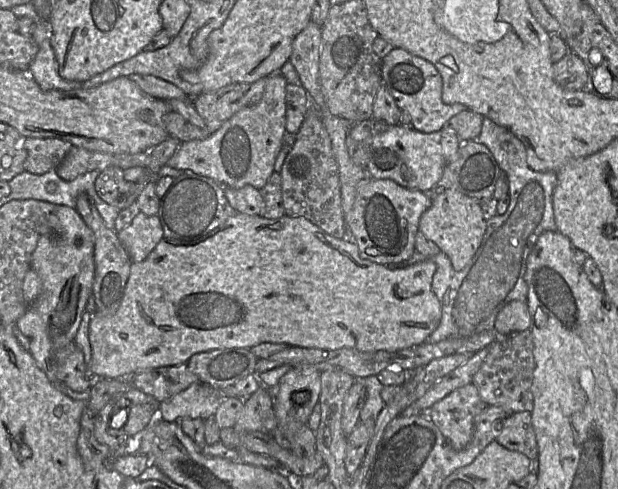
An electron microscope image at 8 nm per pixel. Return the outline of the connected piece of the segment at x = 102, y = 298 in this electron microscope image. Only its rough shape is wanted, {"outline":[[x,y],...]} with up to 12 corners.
{"outline":[[87,194],[75,209],[95,235],[94,315],[121,303],[132,261]]}

